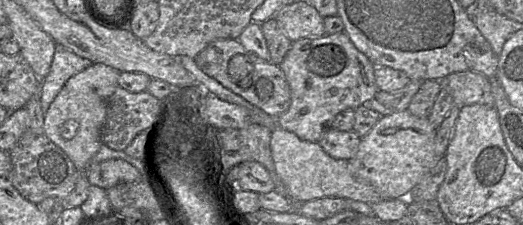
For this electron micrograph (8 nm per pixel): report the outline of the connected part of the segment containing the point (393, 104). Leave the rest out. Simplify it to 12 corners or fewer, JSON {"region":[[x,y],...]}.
{"region":[[423,81],[379,90],[364,105],[381,116],[407,110]]}

